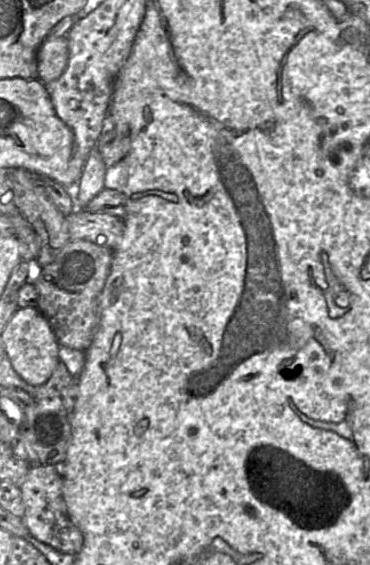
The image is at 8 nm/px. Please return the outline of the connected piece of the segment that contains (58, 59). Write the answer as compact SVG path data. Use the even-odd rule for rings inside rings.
M66 35L58 38L46 38L37 52L38 78L48 83L58 79L65 71L69 58Z

